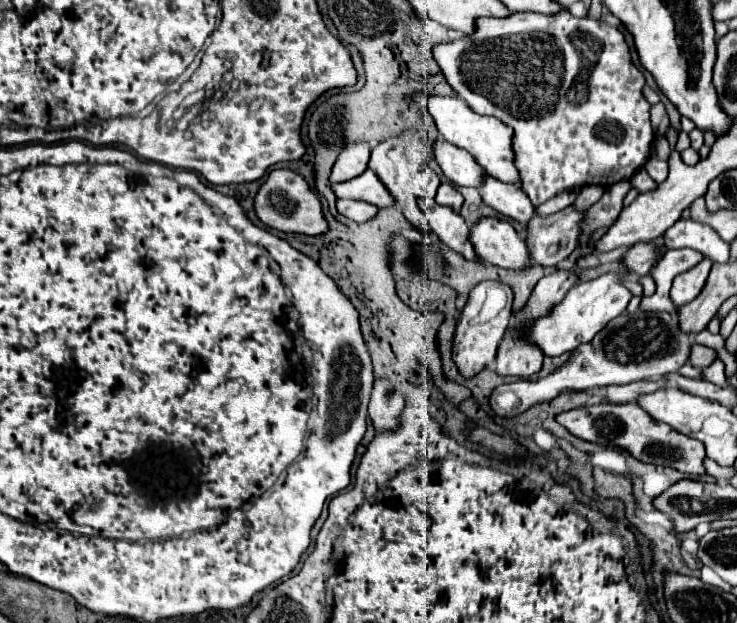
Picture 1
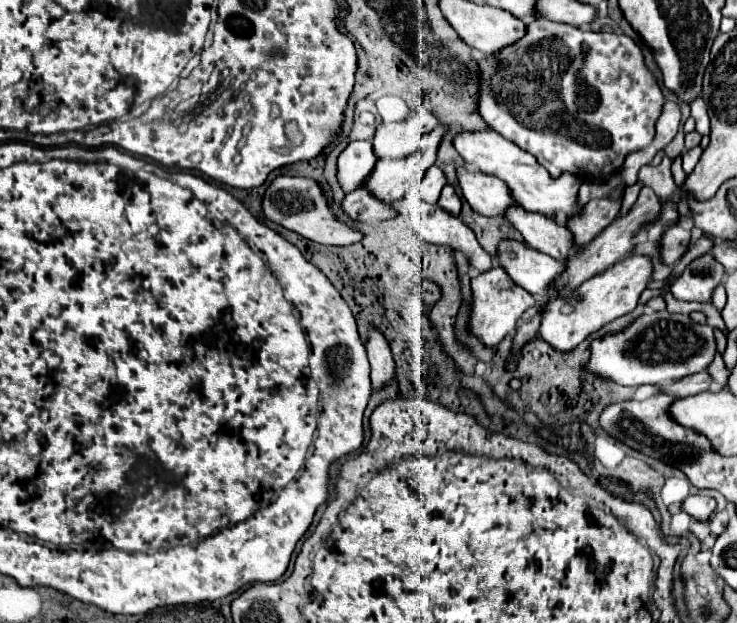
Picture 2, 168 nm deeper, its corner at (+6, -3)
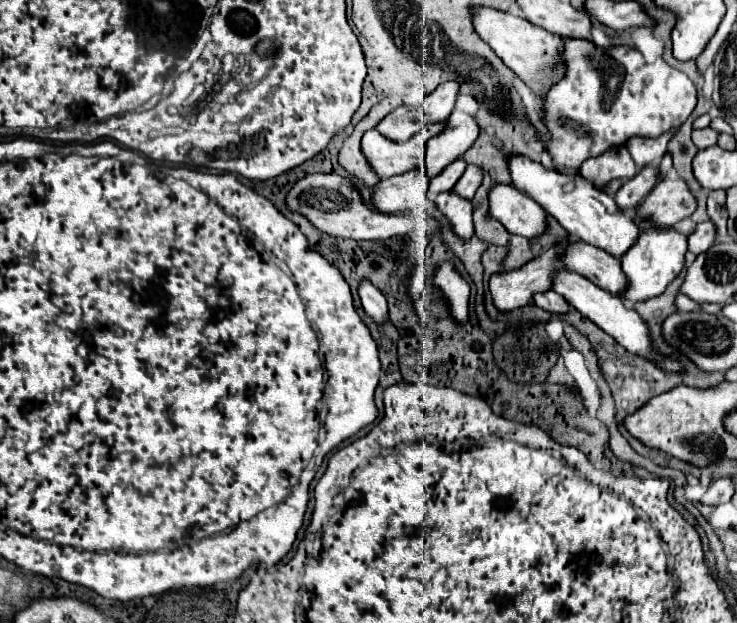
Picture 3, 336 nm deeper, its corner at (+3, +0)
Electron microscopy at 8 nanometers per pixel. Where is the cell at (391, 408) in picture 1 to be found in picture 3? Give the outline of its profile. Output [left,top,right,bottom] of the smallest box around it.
[359,282,389,326]

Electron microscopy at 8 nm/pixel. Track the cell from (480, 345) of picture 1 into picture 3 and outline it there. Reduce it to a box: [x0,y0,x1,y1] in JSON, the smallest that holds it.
[489,248,563,312]

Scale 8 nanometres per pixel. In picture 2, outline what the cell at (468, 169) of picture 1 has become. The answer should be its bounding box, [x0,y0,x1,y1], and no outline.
[458,167,518,217]

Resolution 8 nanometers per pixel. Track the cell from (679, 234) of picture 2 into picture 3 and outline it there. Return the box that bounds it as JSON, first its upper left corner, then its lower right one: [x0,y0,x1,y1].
[687,222,715,256]

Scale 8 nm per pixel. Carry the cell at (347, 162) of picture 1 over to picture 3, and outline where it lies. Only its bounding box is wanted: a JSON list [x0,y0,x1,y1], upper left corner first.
[361,124,443,178]

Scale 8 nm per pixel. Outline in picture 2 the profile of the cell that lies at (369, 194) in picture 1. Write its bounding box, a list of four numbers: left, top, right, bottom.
[364,125,448,203]

